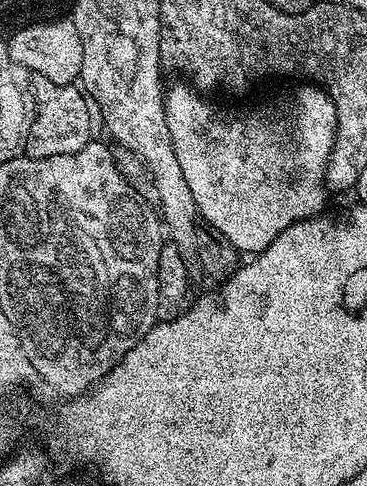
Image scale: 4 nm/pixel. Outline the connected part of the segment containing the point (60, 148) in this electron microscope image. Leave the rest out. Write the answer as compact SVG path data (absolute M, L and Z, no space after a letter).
M32 75L31 89L35 95L35 121L27 139L25 155L34 160L53 158L57 154L73 154L92 143L93 108L88 97L75 84L58 84L49 82L44 76Z

